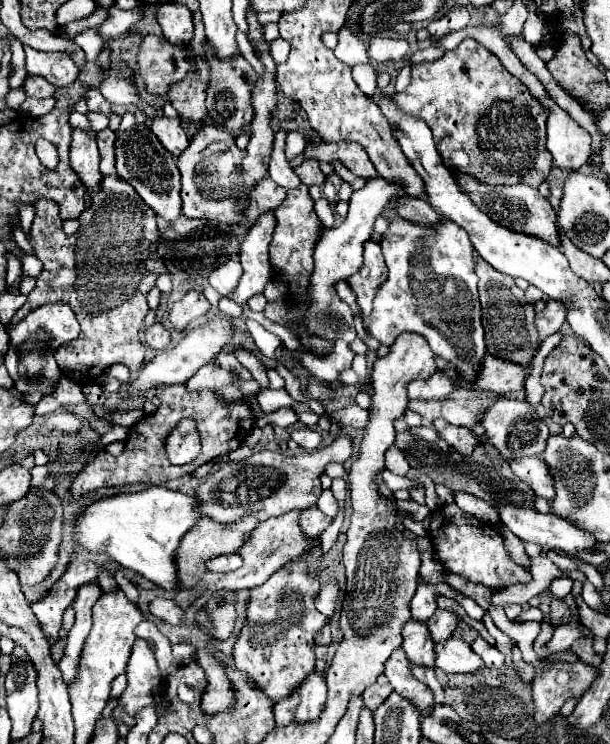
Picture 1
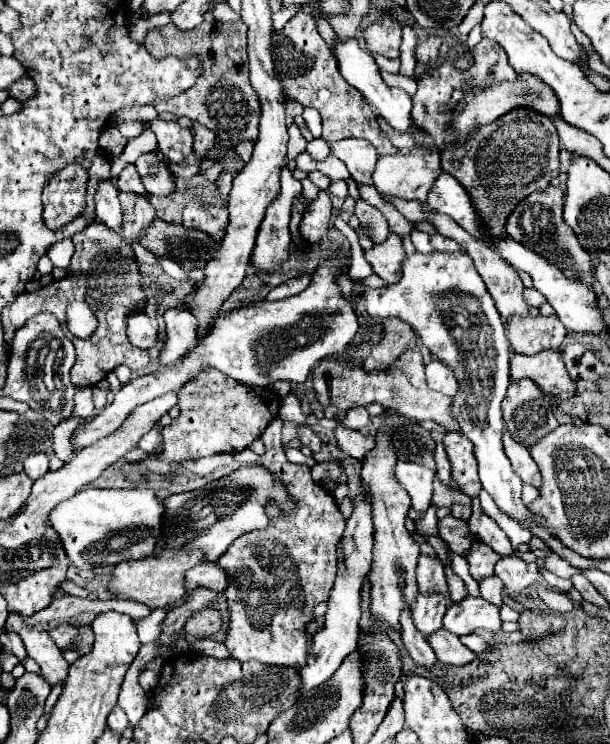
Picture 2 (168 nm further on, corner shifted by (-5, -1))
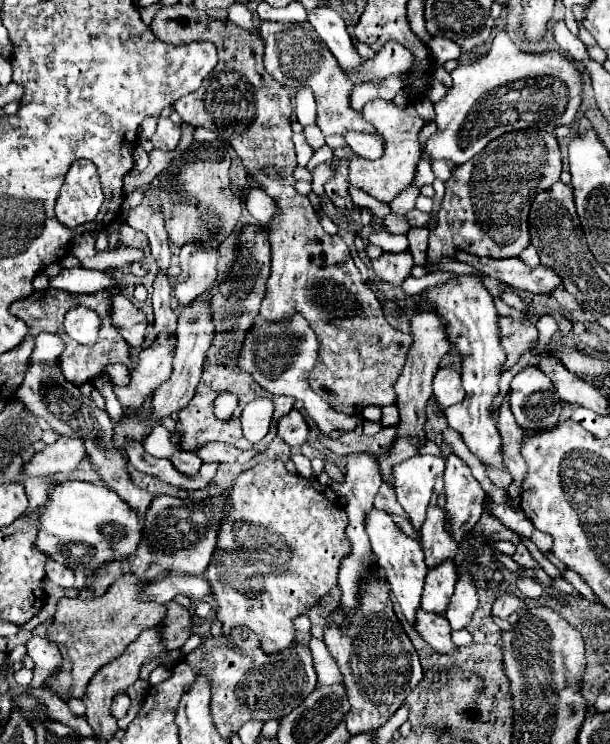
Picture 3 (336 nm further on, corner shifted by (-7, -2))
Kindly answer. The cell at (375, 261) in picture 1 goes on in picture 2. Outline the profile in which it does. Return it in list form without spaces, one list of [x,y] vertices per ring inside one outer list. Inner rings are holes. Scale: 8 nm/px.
[[[390,233],[384,243],[372,245],[366,253],[368,263],[372,265],[374,273],[382,277],[386,283],[396,283],[402,275],[402,259],[404,259],[404,249],[400,243],[400,237],[396,233]]]

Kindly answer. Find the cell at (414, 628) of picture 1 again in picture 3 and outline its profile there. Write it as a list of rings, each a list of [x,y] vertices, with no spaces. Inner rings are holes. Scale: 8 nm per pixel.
[[[452,558],[430,568],[422,592],[422,608],[426,612],[442,614],[450,602],[450,596],[454,594],[456,580],[458,572],[456,572],[456,562]]]

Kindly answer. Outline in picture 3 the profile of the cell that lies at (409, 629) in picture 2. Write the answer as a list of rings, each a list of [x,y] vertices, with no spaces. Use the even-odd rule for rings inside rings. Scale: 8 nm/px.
[[[372,508],[366,514],[366,532],[370,536],[372,552],[376,554],[378,564],[386,572],[386,580],[390,584],[390,590],[392,590],[394,598],[398,600],[398,604],[402,608],[402,614],[406,616],[406,620],[410,624],[414,624],[414,620],[416,620],[414,616],[416,616],[416,610],[420,606],[422,584],[424,584],[424,578],[426,578],[426,572],[428,572],[428,566],[424,564],[424,554],[418,548],[418,542],[414,538],[410,538],[406,532],[402,532],[394,524],[394,520],[392,520],[390,514],[386,514],[382,510],[376,510],[376,508]]]

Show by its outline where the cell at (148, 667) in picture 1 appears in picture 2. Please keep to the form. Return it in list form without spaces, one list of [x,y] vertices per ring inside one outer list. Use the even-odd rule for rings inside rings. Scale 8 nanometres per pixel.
[[[158,608],[153,610],[148,617],[142,618],[135,623],[142,644],[157,640],[161,633],[161,621],[165,619],[166,615],[166,609]]]

